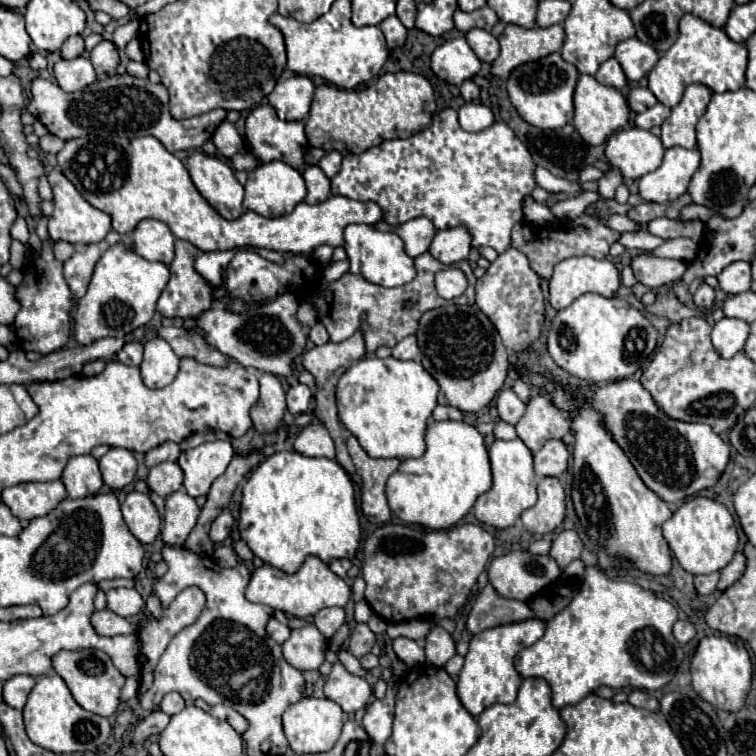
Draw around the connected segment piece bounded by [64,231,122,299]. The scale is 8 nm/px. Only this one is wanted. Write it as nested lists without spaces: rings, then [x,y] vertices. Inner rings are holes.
[[[110,231],[104,241],[94,243],[94,245],[86,245],[82,251],[76,251],[64,263],[64,279],[66,279],[66,283],[72,289],[72,293],[74,293],[76,299],[80,299],[86,293],[88,283],[90,283],[90,277],[92,277],[92,271],[94,271],[94,265],[100,259],[100,255],[110,245],[120,243],[120,241],[122,241],[122,237],[116,231]]]

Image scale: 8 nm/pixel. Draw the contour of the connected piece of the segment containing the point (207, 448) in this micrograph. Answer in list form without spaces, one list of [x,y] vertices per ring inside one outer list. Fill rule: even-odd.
[[[230,441],[202,443],[194,449],[182,451],[178,465],[184,471],[186,493],[192,497],[206,495],[212,481],[226,471],[232,457],[234,457],[234,449]]]

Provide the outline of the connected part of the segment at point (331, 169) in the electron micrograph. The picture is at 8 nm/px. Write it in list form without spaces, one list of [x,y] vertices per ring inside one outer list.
[[[330,151],[322,157],[322,161],[318,163],[318,167],[332,179],[338,171],[340,171],[340,163],[342,163],[342,155],[338,151]]]

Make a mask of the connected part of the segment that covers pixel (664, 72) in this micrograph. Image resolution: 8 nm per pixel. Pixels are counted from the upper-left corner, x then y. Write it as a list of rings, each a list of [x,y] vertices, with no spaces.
[[[684,15],[680,19],[680,35],[676,43],[660,57],[656,67],[648,73],[648,89],[666,107],[676,107],[682,99],[684,89],[690,83],[702,83],[714,93],[736,91],[744,85],[746,61],[748,51],[744,43],[730,43],[724,29],[712,27],[694,15]]]

